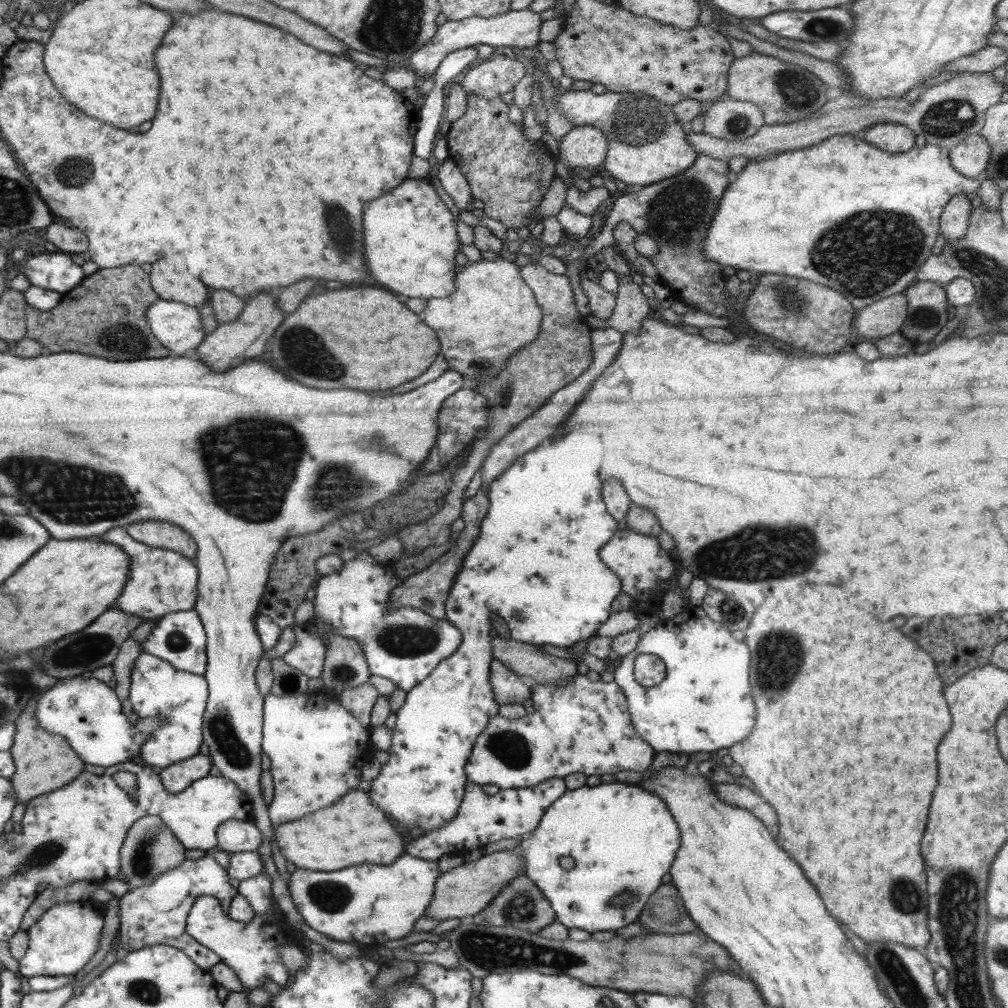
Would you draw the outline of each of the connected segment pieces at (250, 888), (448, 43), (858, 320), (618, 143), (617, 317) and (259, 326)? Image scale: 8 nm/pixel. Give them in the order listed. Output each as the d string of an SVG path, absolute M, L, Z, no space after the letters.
M258 875L240 882L237 893L242 895L250 903L255 914L265 915L273 909L272 882L264 875Z
M530 9L510 10L506 14L499 14L492 18L470 17L464 20L446 21L436 31L436 34L425 45L420 46L410 57L410 67L417 75L417 79L425 74L433 74L440 67L442 59L450 52L461 48L472 47L476 44L495 46L499 52L510 52L512 48L536 49L540 43L539 30L543 23L540 13Z
M898 293L857 310L854 323L863 339L873 341L899 333L906 317L907 299L903 293Z
M591 89L566 91L555 96L555 107L575 126L599 128L609 142L604 168L628 184L651 185L684 172L692 166L696 153L686 138L685 127L676 118L671 105L660 103L646 94L596 94Z
M618 277L619 288L615 294L616 303L613 313L606 319L610 328L620 333L638 334L642 321L653 315L648 298L632 280Z
M277 291L270 293L258 293L254 297L245 300L245 307L239 317L233 322L222 322L219 326L208 333L204 341L198 346L199 359L214 372L222 372L224 368L228 370L231 364L240 364L254 356L260 356L262 350L269 342L278 326L282 324L285 313L278 307L276 296Z

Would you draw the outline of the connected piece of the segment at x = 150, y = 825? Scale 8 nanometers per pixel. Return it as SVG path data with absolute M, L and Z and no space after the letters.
M150 815L140 818L128 829L128 834L123 840L120 849L120 878L130 887L130 891L148 885L167 870L178 868L186 859L184 852L186 852L185 846L160 818Z

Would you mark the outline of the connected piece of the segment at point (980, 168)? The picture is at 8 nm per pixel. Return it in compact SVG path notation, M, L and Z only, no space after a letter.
M978 132L966 136L954 148L949 149L949 159L960 174L968 178L981 178L988 167L990 153L990 145Z

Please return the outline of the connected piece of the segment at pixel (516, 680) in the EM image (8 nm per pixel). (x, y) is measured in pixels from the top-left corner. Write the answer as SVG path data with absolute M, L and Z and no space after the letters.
M498 659L490 662L489 681L494 700L500 704L522 703L531 698L531 682L518 676Z

